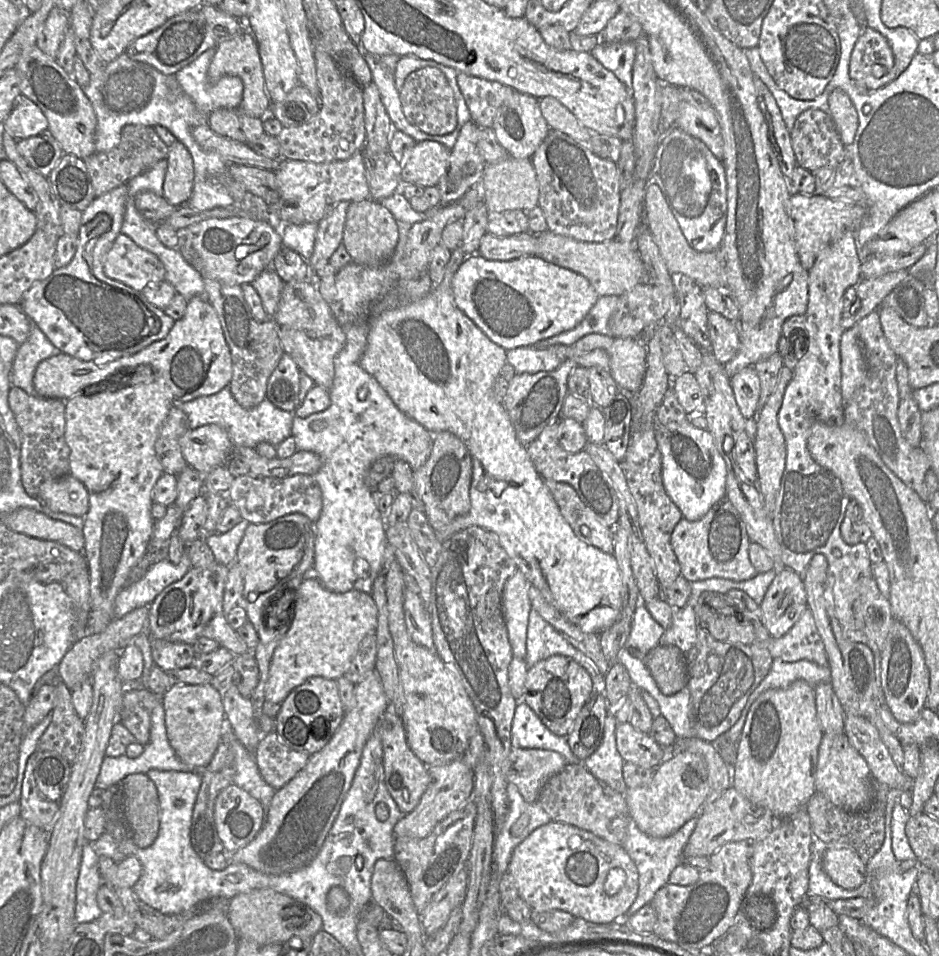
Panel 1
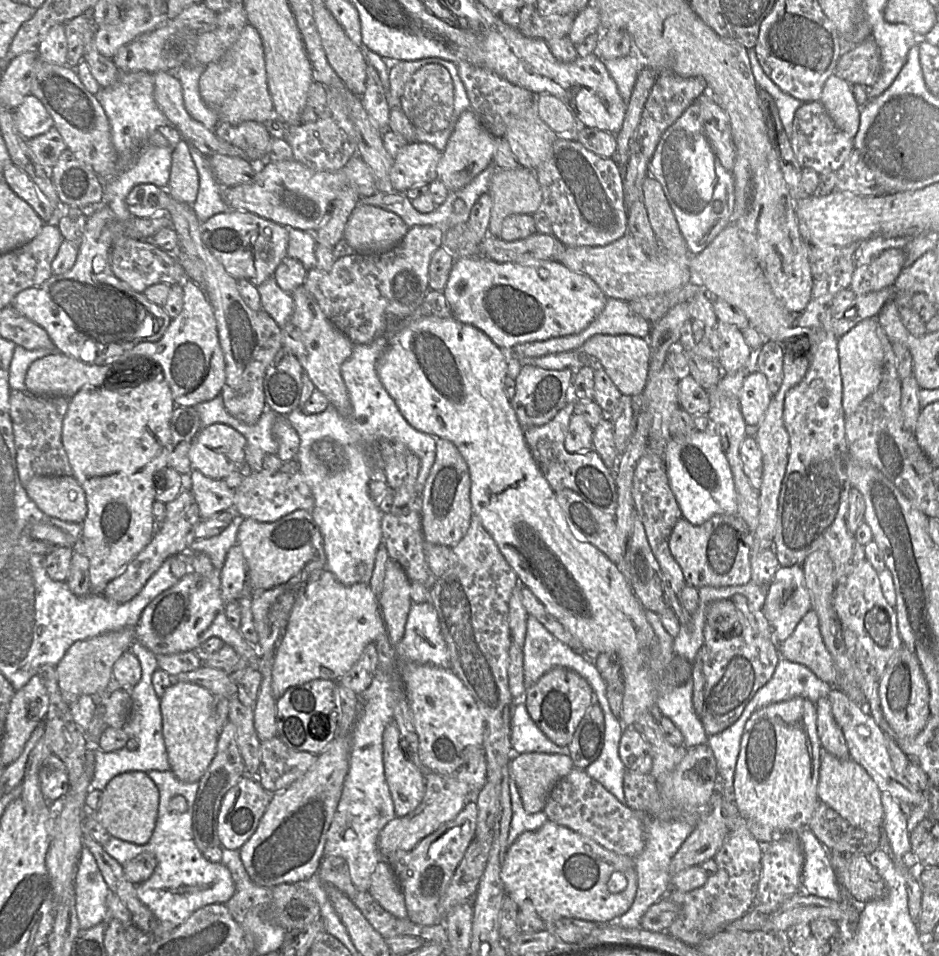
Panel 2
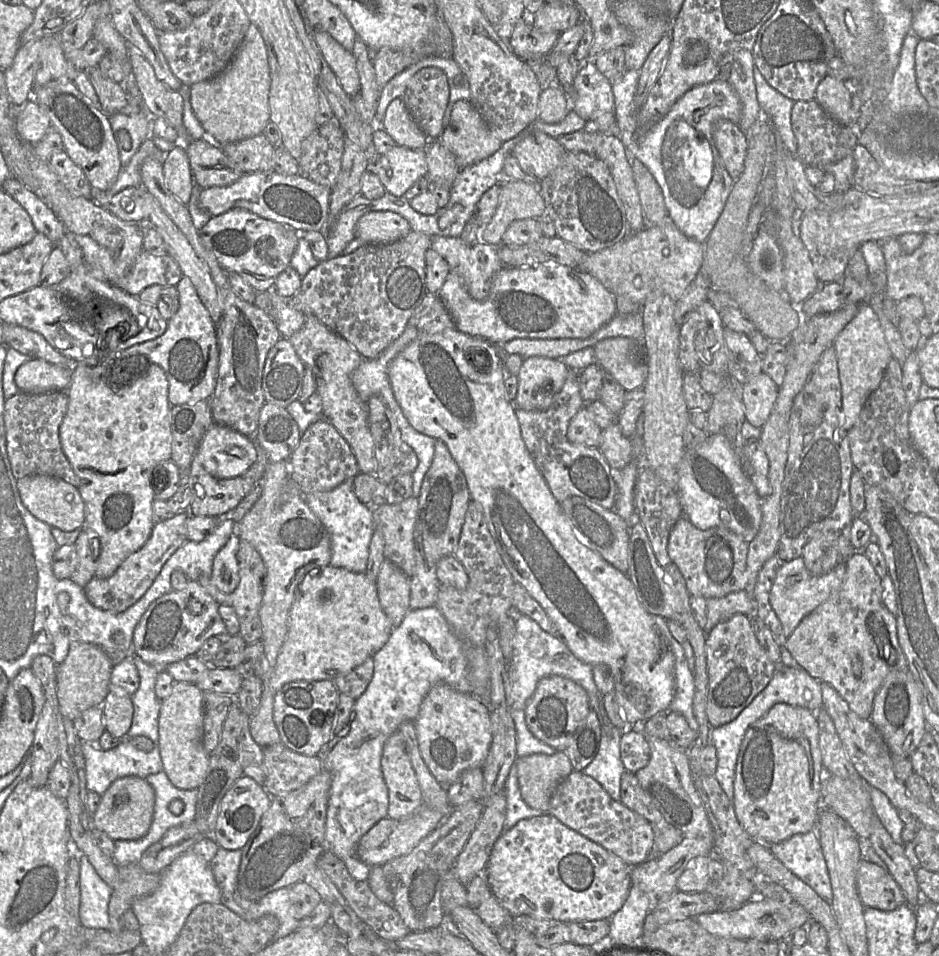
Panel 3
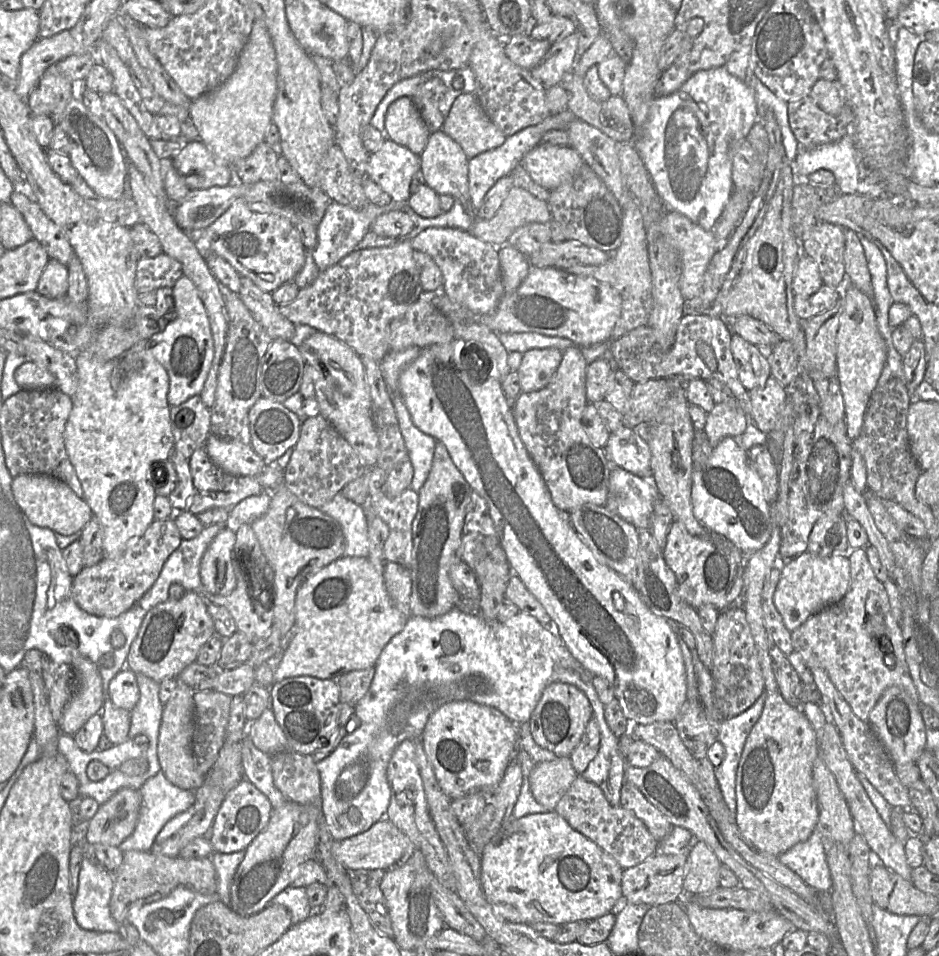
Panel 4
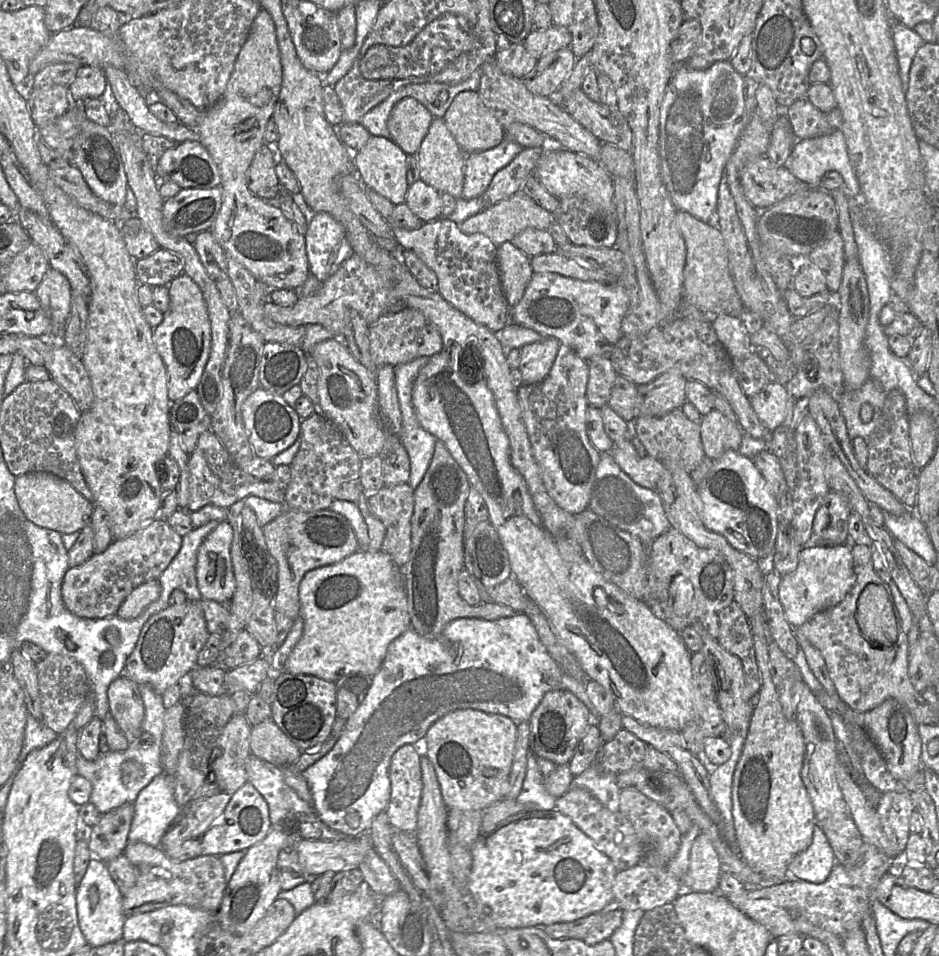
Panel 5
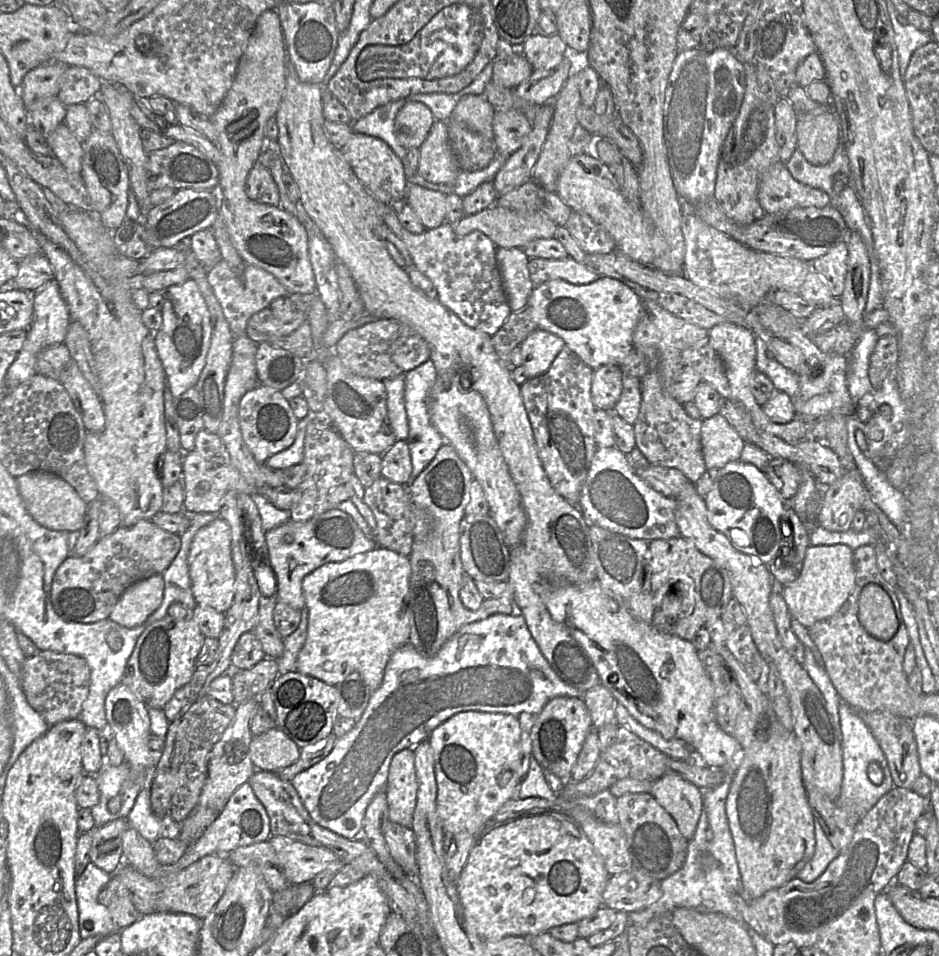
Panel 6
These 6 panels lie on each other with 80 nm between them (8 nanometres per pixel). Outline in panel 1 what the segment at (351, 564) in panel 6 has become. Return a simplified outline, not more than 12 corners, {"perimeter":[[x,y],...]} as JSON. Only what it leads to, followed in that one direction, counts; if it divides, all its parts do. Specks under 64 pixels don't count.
{"perimeter":[[309,574],[275,648],[265,703],[312,677],[337,680],[377,607]]}

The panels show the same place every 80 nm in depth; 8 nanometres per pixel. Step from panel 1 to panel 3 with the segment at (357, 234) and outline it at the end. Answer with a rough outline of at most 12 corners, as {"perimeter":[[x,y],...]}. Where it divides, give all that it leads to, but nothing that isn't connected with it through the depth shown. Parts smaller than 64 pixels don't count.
{"perimeter":[[372,211],[357,222],[367,244],[404,238],[409,222],[391,211]]}

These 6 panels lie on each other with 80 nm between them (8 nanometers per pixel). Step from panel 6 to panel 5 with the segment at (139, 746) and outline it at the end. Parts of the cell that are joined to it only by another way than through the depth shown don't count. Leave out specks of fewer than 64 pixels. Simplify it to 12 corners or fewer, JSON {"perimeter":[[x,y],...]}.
{"perimeter":[[122,674],[110,684],[109,712],[129,744],[145,715],[138,684]]}

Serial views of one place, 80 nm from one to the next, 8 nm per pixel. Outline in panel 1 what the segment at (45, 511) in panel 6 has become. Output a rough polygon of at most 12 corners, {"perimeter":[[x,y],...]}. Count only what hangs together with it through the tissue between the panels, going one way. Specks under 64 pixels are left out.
{"perimeter":[[73,475],[44,481],[37,497],[54,512],[85,517],[89,495]]}

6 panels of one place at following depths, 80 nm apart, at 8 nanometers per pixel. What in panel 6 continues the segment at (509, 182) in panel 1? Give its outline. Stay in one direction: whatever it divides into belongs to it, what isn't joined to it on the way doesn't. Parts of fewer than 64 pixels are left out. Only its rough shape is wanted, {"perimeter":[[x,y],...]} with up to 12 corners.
{"perimeter":[[496,204],[464,216],[458,236],[487,235],[497,248],[554,237],[543,211],[521,214]]}

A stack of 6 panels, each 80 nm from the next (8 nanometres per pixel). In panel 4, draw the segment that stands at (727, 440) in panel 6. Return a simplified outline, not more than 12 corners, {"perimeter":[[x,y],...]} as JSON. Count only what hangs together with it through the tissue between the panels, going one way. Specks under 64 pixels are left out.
{"perimeter":[[719,403],[703,430],[714,448],[738,439],[749,421],[739,404]]}

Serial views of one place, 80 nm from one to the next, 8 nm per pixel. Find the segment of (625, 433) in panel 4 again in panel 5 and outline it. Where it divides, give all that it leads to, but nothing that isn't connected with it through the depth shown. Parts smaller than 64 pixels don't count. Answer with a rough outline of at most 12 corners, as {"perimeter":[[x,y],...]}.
{"perimeter":[[632,437],[610,453],[634,482],[656,490],[666,468],[649,455],[640,457]]}

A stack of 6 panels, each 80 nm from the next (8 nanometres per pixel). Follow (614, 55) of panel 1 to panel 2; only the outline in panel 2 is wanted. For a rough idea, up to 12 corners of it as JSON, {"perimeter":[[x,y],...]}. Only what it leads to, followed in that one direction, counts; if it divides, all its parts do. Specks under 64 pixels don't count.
{"perimeter":[[636,52],[603,64],[628,104],[642,68]]}

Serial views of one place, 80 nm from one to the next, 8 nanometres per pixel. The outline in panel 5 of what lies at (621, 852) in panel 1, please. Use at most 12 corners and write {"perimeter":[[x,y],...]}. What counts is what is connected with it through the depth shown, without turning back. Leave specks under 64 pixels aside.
{"perimeter":[[558,810],[471,847],[498,928],[605,911],[617,870]]}

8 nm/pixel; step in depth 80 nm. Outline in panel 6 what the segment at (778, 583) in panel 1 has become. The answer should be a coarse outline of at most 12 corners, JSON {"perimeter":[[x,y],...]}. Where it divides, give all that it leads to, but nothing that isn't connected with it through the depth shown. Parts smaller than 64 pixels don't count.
{"perimeter":[[810,545],[784,585],[790,616],[809,628],[833,616],[855,584],[854,550]]}

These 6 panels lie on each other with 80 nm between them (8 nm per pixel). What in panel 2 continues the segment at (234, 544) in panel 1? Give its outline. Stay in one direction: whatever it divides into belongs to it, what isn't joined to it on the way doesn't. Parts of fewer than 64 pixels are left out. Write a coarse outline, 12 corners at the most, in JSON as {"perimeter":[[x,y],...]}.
{"perimeter":[[234,514],[229,526],[211,538],[195,539],[182,553],[205,553],[220,571],[237,543],[243,520]]}

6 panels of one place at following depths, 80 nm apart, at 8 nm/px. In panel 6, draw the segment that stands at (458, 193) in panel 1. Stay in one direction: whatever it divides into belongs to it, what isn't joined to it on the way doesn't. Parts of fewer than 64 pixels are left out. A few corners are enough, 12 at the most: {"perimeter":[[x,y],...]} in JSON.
{"perimeter":[[468,94],[452,118],[493,140],[495,110],[483,95]]}

